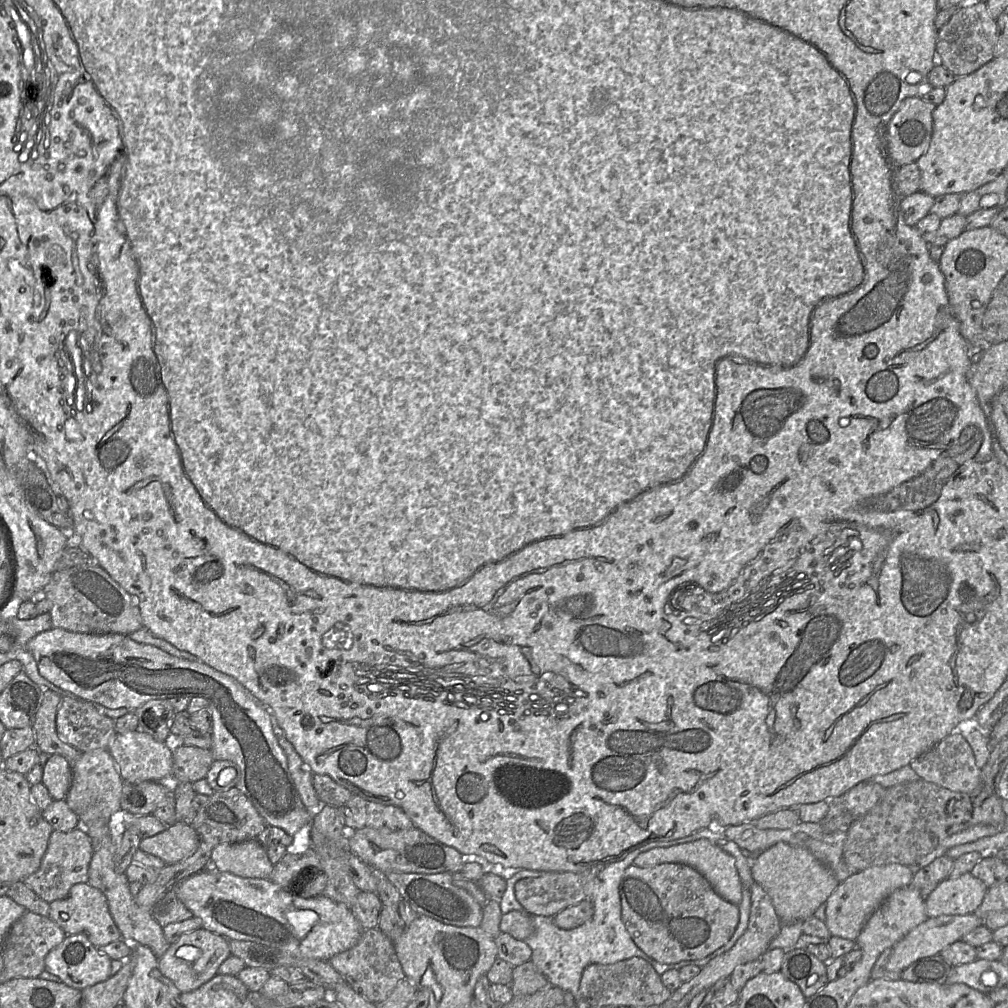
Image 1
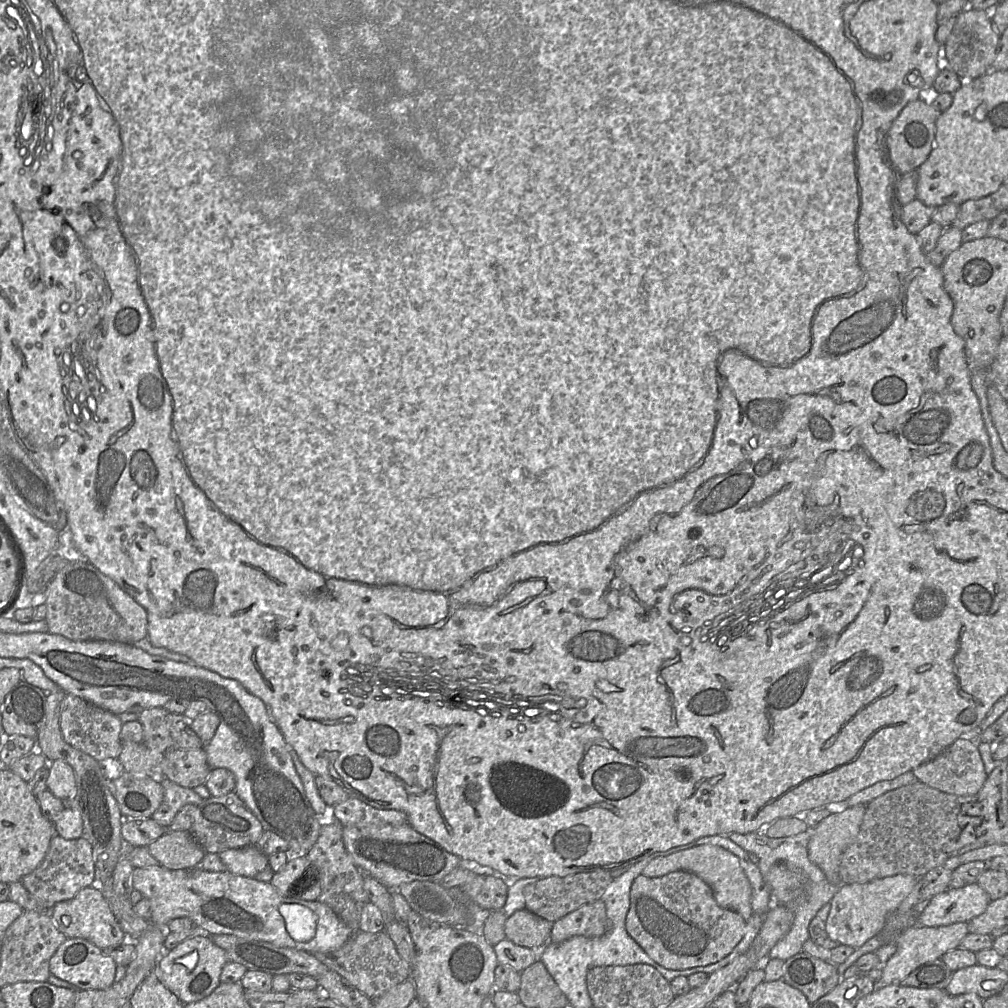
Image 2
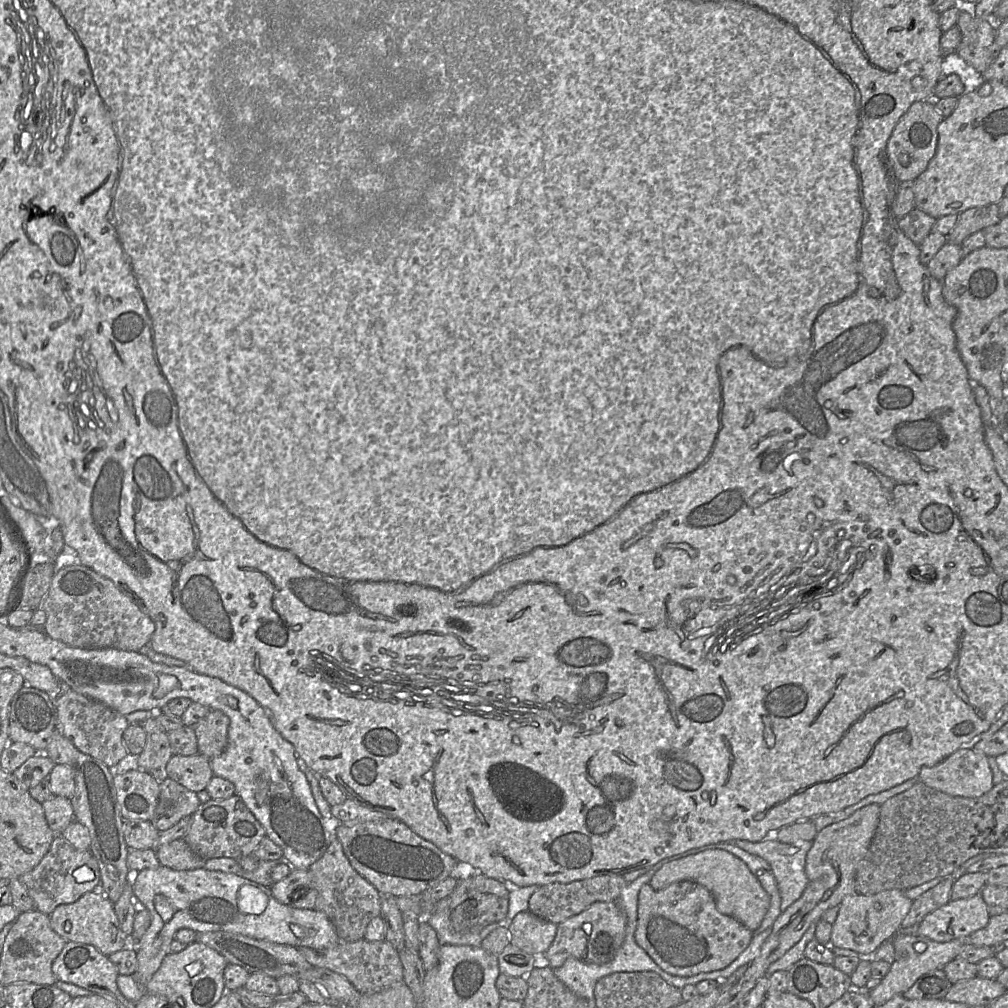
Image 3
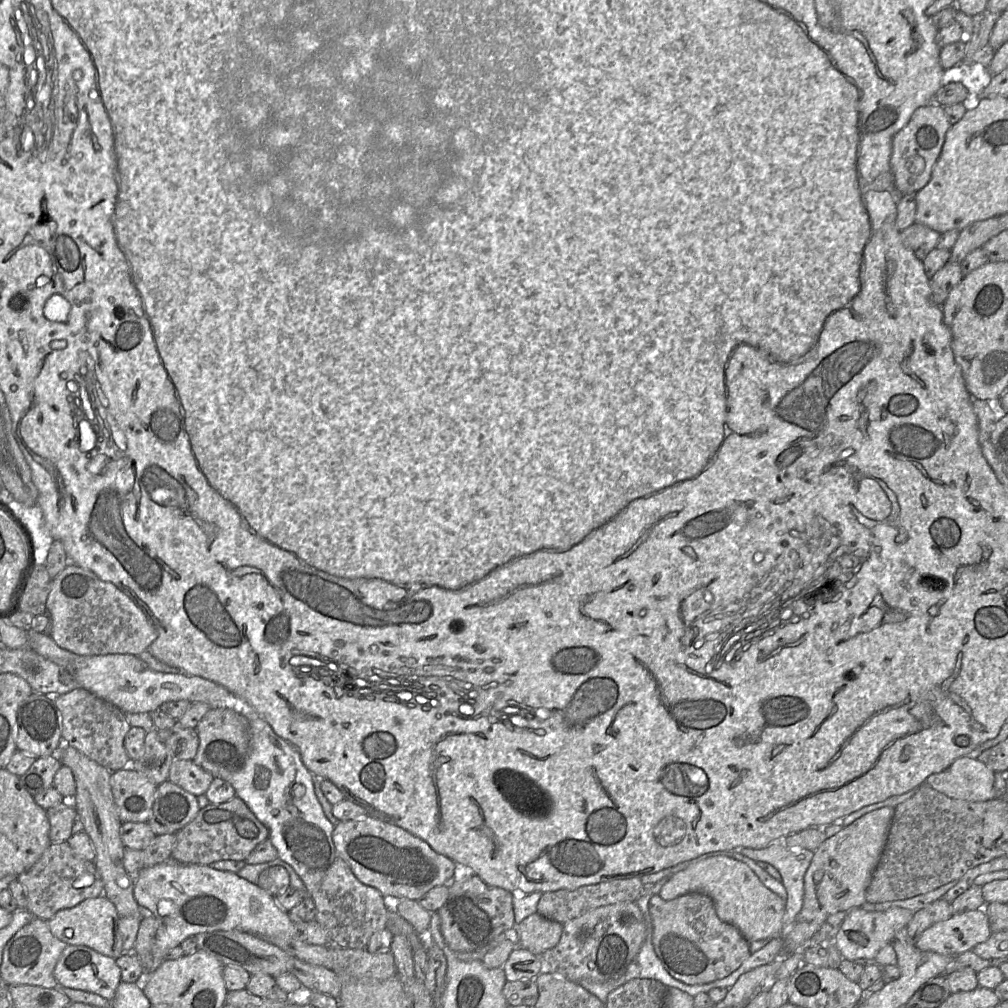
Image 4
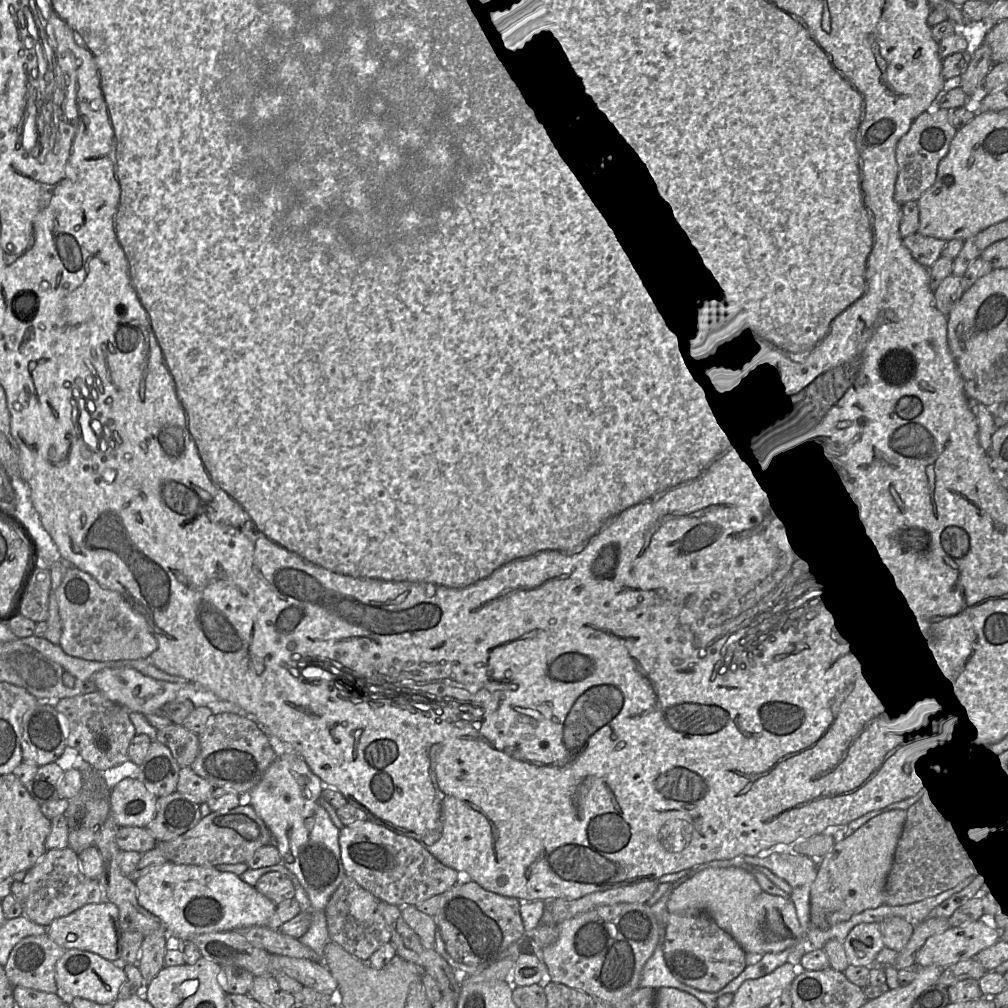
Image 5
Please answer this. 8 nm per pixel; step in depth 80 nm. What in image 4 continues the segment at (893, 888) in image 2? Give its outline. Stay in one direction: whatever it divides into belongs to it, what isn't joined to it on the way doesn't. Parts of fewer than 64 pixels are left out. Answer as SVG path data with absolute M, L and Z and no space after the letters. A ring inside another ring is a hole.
M863 907L853 908L846 912L846 917L838 926L833 943L843 959L857 962L874 961L878 952L892 942L895 934L906 927L912 916L912 911L902 907L891 907L884 911L869 911Z

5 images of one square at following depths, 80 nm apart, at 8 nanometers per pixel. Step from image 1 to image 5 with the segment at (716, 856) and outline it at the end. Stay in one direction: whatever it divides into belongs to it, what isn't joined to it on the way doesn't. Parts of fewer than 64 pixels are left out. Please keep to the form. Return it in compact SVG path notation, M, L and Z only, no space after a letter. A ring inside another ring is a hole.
M696 866L690 870L683 870L683 871L691 871L690 873L687 873L685 877L681 878L680 880L674 881L671 883L671 886L673 886L672 891L668 895L667 903L667 909L669 913L684 913L684 912L695 912L695 911L703 911L706 914L708 914L715 922L716 924L725 930L727 933L729 933L742 947L742 949L746 953L756 953L761 956L763 956L766 953L779 953L783 952L797 944L804 944L808 949L808 940L807 940L807 932L802 928L798 917L796 913L795 906L791 899L783 898L781 896L771 895L767 892L765 892L757 883L754 875L753 870L751 870L749 867L745 866L731 866L731 867L706 867L706 866Z

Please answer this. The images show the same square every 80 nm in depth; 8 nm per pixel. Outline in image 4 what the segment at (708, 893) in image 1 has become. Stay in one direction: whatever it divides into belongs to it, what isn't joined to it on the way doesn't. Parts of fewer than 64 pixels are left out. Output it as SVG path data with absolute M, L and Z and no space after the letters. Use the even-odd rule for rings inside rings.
M691 892L672 900L653 894L649 899L650 940L664 968L688 984L708 984L736 971L751 954L751 943L733 925L721 920L712 899Z

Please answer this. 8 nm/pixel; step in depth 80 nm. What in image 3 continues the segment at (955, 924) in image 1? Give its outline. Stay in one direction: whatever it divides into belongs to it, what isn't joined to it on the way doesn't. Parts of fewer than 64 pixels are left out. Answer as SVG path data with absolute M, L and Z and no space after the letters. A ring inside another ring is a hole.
M898 933L892 938L895 948L895 960L891 963L889 972L878 984L870 989L870 997L874 1005L882 1005L895 995L903 995L925 973L945 967L945 965L958 957L962 940L937 942L918 933Z

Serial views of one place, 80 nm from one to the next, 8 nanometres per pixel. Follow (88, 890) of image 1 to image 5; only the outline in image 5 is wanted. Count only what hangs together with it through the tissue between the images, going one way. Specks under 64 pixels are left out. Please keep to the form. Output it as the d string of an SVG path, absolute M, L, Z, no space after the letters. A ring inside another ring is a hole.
M111 902L87 904L67 916L53 920L47 927L47 935L65 950L89 951L113 963L121 963L122 930L118 908ZM71 933L75 936L74 941L68 941L68 935Z

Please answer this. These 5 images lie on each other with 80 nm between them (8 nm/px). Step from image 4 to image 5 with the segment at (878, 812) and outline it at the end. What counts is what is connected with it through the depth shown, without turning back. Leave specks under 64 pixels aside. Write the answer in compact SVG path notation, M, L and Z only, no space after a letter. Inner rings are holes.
M892 809L871 818L850 835L842 833L832 850L819 860L810 889L810 913L820 908L826 914L838 911L853 915L885 904L885 884L905 819L905 810Z

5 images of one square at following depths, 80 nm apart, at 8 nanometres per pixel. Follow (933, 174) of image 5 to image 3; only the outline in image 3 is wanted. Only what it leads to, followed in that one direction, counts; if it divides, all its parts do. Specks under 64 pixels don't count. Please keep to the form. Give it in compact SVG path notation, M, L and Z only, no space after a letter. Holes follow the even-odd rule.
M933 100L914 102L900 117L886 146L886 161L889 162L897 183L912 184L926 170L936 153L937 127L943 119Z

